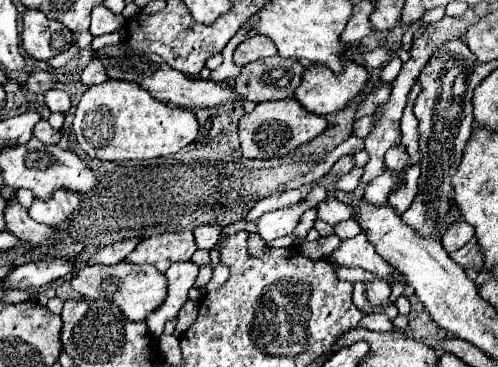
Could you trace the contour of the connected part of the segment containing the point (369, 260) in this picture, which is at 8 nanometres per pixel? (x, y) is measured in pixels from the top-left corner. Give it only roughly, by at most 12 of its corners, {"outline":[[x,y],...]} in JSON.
{"outline":[[364,233],[342,241],[332,257],[376,277],[404,283],[366,241]]}

